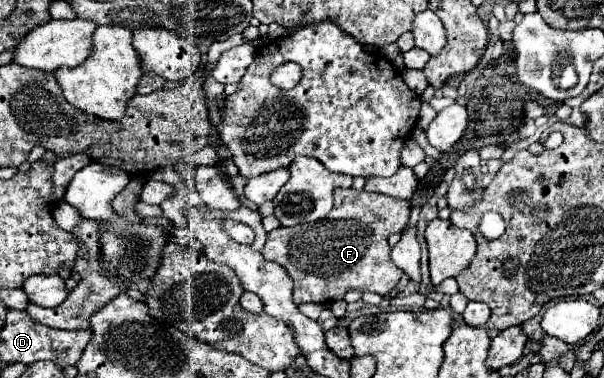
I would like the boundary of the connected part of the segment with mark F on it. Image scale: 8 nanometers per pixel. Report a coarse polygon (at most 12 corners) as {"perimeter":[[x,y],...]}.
{"perimeter":[[337,189],[325,221],[277,227],[263,255],[293,301],[349,289],[387,295],[403,277],[387,237],[411,203]]}

